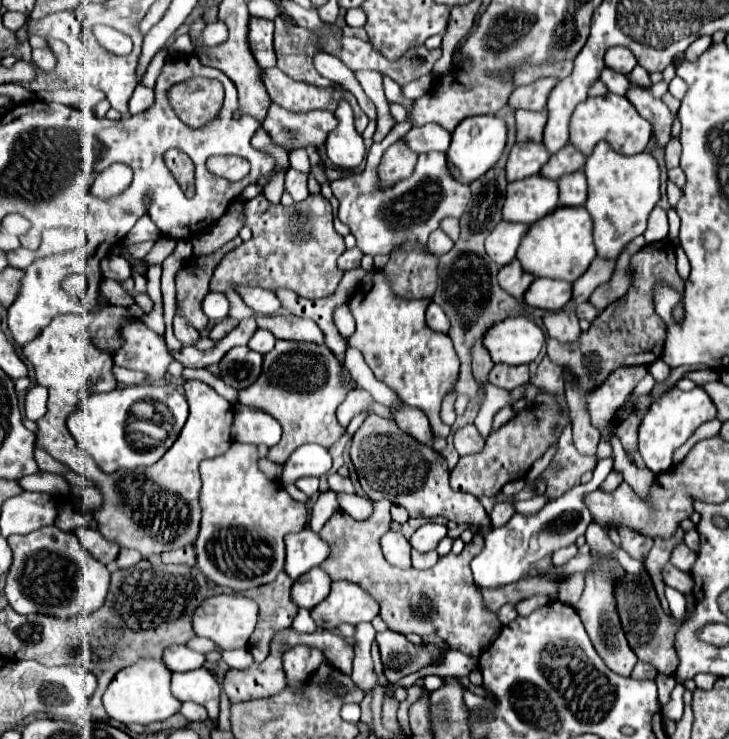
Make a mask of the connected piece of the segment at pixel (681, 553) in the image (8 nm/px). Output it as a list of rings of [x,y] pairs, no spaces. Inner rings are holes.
[[[679,544],[671,556],[671,564],[683,572],[691,572],[695,560],[697,560],[697,554],[693,550],[689,550],[685,544]]]

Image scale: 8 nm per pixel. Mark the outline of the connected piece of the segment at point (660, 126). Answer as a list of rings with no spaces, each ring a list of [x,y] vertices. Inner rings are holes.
[[[633,84],[629,86],[625,96],[627,96],[627,100],[631,100],[635,110],[645,120],[651,122],[657,142],[665,146],[671,140],[671,126],[673,126],[673,120],[675,120],[675,116],[665,106],[665,102],[661,98],[655,98],[651,94],[651,88],[641,88],[641,86],[633,86]]]

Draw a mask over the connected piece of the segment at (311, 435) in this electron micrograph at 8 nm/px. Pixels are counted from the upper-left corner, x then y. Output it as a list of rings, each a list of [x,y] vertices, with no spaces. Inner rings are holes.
[[[277,340],[275,348],[263,356],[263,370],[261,370],[259,378],[255,380],[255,384],[251,384],[249,388],[239,390],[239,404],[259,408],[259,410],[271,414],[281,424],[283,438],[275,448],[269,450],[269,456],[267,456],[269,460],[285,464],[285,460],[303,444],[315,442],[323,448],[329,448],[333,442],[337,442],[341,438],[341,434],[345,430],[339,426],[339,422],[335,418],[335,410],[345,400],[347,390],[341,384],[339,370],[341,370],[341,364],[327,346],[317,346],[317,344],[307,344],[307,342]]]

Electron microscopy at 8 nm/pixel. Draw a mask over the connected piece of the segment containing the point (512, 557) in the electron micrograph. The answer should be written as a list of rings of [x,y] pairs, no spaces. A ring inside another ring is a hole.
[[[601,458],[591,482],[583,486],[573,486],[569,492],[565,492],[557,500],[547,502],[535,514],[515,514],[505,526],[491,528],[485,534],[483,550],[471,560],[475,584],[481,590],[495,590],[495,588],[519,582],[521,578],[529,574],[531,568],[535,568],[549,554],[573,544],[579,536],[583,536],[587,526],[593,522],[593,514],[589,512],[583,498],[587,492],[593,492],[595,488],[601,486],[601,482],[607,478],[611,468],[613,468],[613,458]]]

